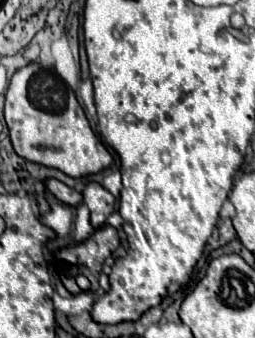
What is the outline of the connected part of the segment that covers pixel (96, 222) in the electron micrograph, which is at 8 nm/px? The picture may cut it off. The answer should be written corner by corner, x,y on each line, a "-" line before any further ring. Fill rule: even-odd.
91,182
83,190
83,202
91,210
91,224
93,228
101,228
107,220
107,216
115,210
115,198
109,190
105,190
101,184

